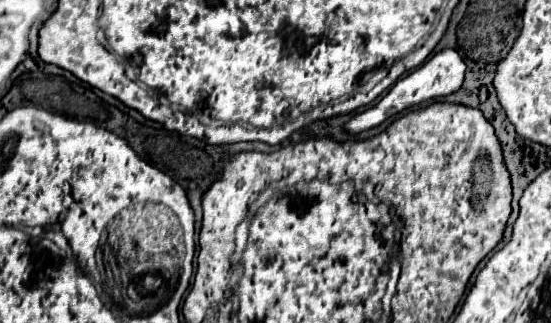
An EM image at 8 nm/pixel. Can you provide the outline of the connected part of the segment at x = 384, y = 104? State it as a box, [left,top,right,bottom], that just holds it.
[344,48,466,134]

